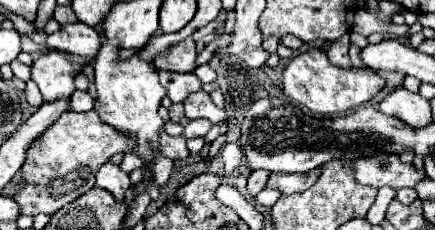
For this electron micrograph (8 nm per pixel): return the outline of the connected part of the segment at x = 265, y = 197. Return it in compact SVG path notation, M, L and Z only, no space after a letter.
M264 188L264 190L256 196L256 202L258 202L258 204L264 204L264 206L272 206L272 204L278 200L278 196L282 196L282 192L280 192L280 190Z

